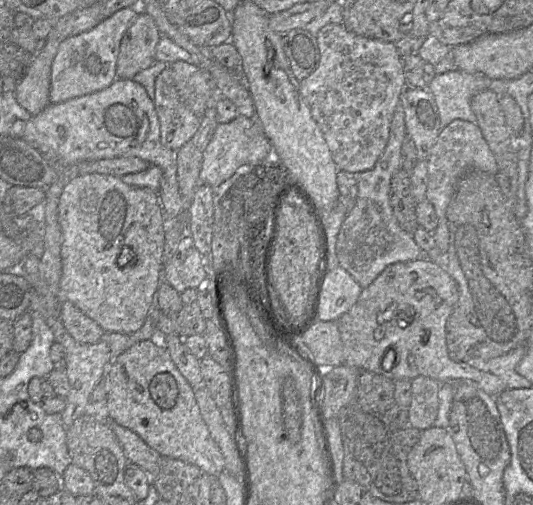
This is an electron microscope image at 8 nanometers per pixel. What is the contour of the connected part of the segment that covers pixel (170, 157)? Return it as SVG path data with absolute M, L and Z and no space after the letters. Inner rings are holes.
M116 78L100 91L50 103L25 122L22 138L59 166L117 157L141 158L162 171L158 195L165 219L176 219L184 211L177 179L176 151L162 145L154 101L133 79Z

